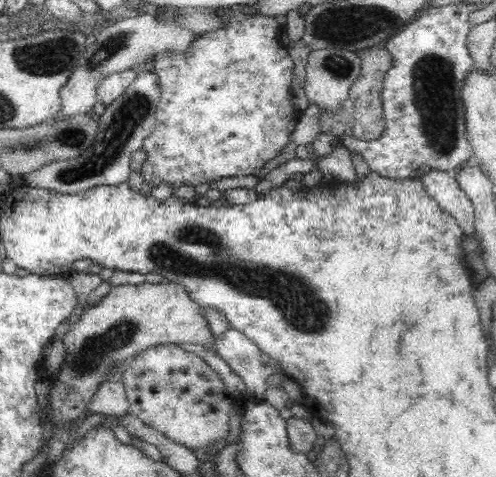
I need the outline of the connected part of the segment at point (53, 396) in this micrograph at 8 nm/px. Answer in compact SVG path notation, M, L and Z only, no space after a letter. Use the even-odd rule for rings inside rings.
M166 280L160 284L150 284L144 281L139 285L125 284L122 286L112 287L111 291L102 297L99 302L94 305L89 305L89 307L84 310L78 320L69 326L67 333L61 339L64 352L62 352L62 360L60 360L60 370L58 370L58 374L56 374L56 376L48 378L49 385L46 402L42 404L36 400L36 404L38 404L38 420L40 420L42 428L50 425L51 430L54 430L60 423L68 424L69 422L77 419L78 416L87 409L87 406L89 405L91 398L96 394L98 387L106 380L113 380L112 376L116 374L117 369L124 366L126 362L135 359L143 350L158 345L179 345L184 344L184 342L187 342L188 344L202 344L202 346L206 346L206 348L216 347L214 335L210 332L210 329L208 329L208 325L204 323L204 313L201 313L202 310L203 309L200 305L190 298L189 293L186 292L184 286L178 284L177 282Z

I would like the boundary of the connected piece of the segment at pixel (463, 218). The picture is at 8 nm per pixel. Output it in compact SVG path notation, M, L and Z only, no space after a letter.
M430 170L420 176L420 179L427 194L458 221L465 234L479 240L471 200L462 191L457 177L450 172Z

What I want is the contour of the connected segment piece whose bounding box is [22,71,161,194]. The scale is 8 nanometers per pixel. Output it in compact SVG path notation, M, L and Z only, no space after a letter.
M139 72L133 83L97 119L98 134L90 148L80 157L67 161L51 161L34 172L23 175L23 181L34 187L61 193L81 193L100 185L114 186L128 180L130 156L141 150L144 140L154 132L155 116L161 99L161 88L156 73Z

